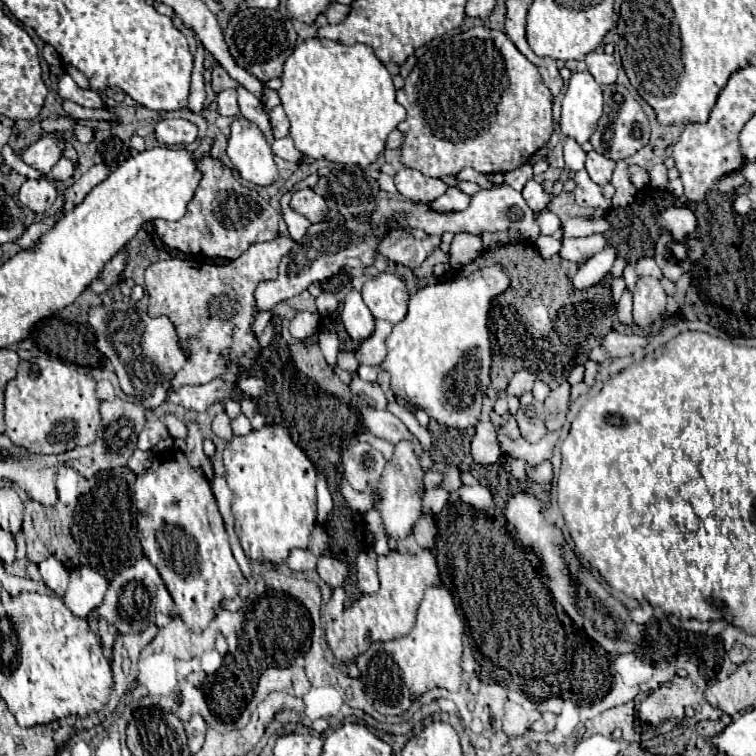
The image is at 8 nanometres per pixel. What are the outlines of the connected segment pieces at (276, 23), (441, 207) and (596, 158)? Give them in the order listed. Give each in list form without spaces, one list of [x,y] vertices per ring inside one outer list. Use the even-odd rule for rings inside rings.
[[[249,7],[249,9],[237,11],[229,19],[229,23],[225,27],[225,39],[229,43],[229,51],[231,51],[233,59],[243,69],[247,69],[255,77],[259,77],[261,83],[265,83],[269,79],[283,75],[283,63],[295,49],[297,33],[293,29],[291,19],[287,15],[283,15],[281,11]]]
[[[449,187],[447,193],[443,193],[441,197],[437,197],[435,201],[431,201],[427,205],[431,205],[431,209],[435,209],[437,213],[457,213],[457,211],[467,209],[469,197],[465,193],[461,193],[459,189]]]
[[[589,151],[586,155],[585,169],[592,181],[604,186],[611,181],[616,162],[597,151]]]

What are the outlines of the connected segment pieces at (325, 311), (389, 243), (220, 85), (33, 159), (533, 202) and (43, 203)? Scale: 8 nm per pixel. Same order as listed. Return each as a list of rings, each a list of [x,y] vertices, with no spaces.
[[[323,291],[323,293],[317,297],[317,311],[319,311],[319,315],[329,315],[329,313],[337,311],[337,307],[339,307],[339,301],[335,299],[333,293]]]
[[[391,229],[387,237],[377,247],[377,253],[391,263],[405,265],[409,269],[417,269],[425,257],[439,245],[439,237],[423,237],[417,239],[409,233],[409,229]]]
[[[219,63],[213,67],[213,81],[211,81],[211,83],[213,83],[213,91],[215,91],[215,93],[221,93],[221,91],[225,91],[225,89],[235,89],[235,87],[239,87],[239,83],[233,81]]]
[[[47,133],[37,143],[29,145],[21,159],[39,173],[49,173],[53,165],[63,157],[63,149],[65,137],[61,133]]]
[[[531,179],[531,181],[525,183],[521,195],[523,195],[523,199],[527,201],[527,205],[529,205],[535,213],[539,213],[539,211],[553,199],[553,195],[547,195],[547,193],[543,191],[541,183],[537,183],[535,179]]]
[[[43,175],[39,179],[27,179],[19,189],[21,205],[33,209],[35,213],[45,213],[47,209],[51,209],[51,205],[59,197],[55,183],[57,181],[49,175]]]

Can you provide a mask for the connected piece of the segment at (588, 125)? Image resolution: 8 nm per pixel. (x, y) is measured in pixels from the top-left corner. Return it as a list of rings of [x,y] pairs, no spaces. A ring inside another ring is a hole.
[[[589,71],[573,73],[561,103],[559,127],[563,135],[573,137],[579,145],[589,141],[599,117],[603,115],[601,85]]]

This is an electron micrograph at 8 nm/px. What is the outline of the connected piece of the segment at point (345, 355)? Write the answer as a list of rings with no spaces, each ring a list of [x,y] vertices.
[[[339,351],[337,364],[342,370],[346,370],[352,373],[356,373],[359,366],[354,353],[346,351]]]

